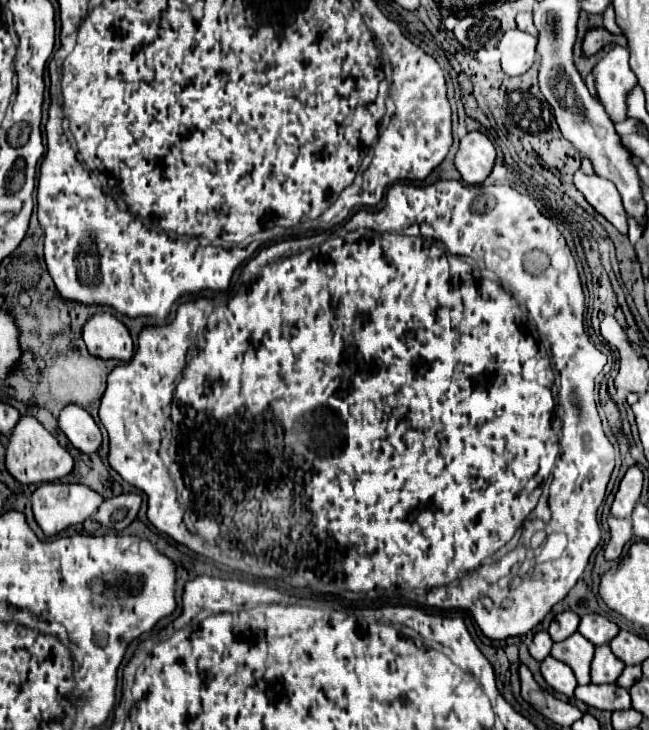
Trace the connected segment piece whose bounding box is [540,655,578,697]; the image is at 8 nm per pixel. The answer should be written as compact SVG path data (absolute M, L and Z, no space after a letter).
M546 657L542 663L540 663L540 671L542 671L542 677L546 679L546 683L558 691L558 693L564 693L566 697L572 697L574 695L574 689L576 689L576 679L574 679L574 673L572 669L568 669L562 661L554 659L554 657Z

